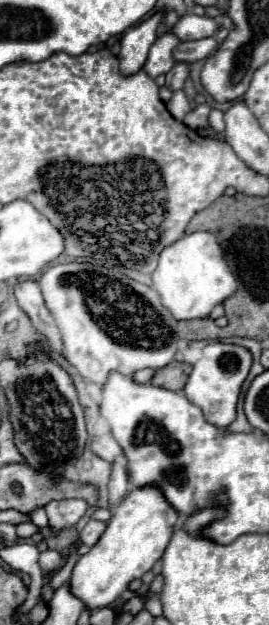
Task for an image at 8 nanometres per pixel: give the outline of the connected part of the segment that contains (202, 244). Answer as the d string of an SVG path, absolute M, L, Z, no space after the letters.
M194 231L182 235L170 247L164 247L158 267L152 273L152 287L160 293L162 305L170 309L174 319L202 319L210 311L234 295L238 283L228 267L218 237L210 231Z

